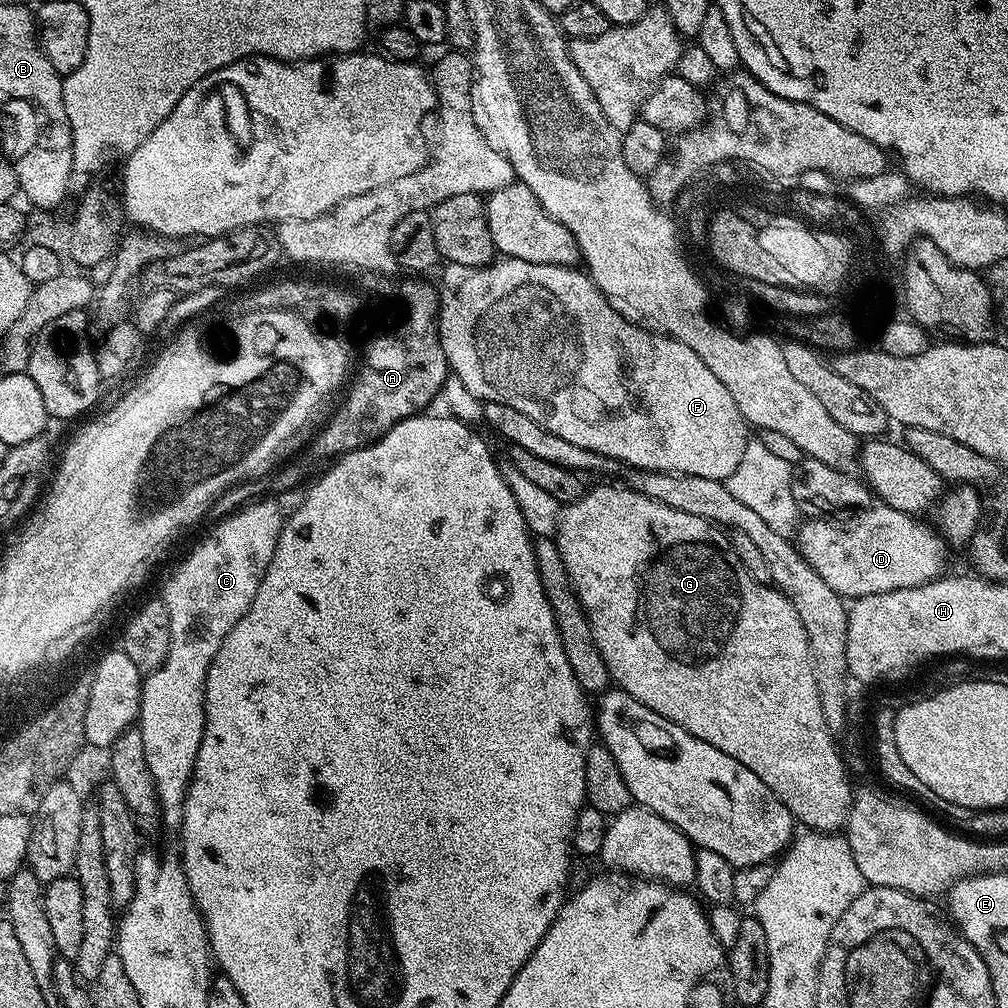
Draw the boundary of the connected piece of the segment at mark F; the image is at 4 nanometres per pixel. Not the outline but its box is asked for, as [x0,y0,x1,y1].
[440,258,750,481]

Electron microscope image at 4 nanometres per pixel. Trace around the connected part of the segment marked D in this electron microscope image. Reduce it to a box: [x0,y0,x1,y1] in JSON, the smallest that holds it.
[798,502,950,598]

